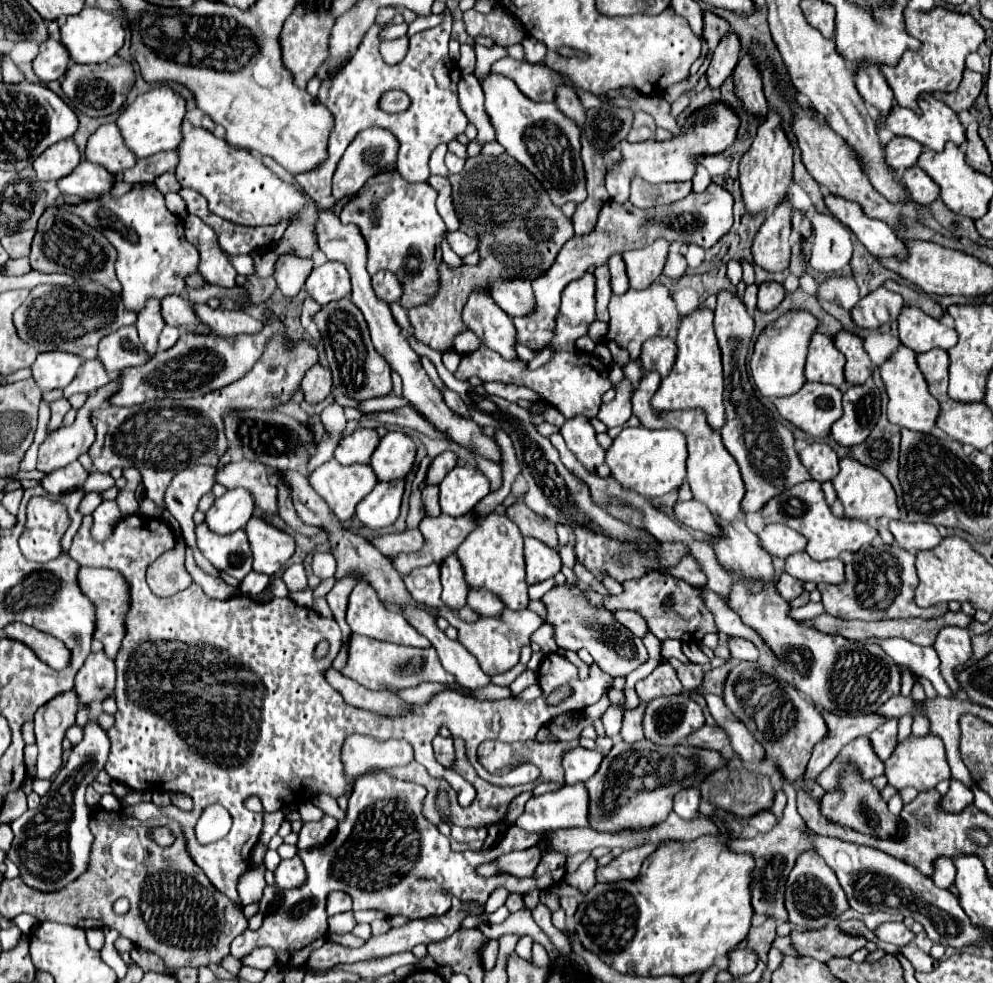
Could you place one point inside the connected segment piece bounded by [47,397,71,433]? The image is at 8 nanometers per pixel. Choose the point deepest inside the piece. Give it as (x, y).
(58, 408)

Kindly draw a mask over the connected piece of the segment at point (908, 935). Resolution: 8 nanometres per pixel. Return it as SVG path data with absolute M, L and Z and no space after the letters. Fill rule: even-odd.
M881 923L881 925L875 929L875 935L877 935L879 941L893 943L893 945L897 945L897 947L909 945L909 941L915 937L903 923Z

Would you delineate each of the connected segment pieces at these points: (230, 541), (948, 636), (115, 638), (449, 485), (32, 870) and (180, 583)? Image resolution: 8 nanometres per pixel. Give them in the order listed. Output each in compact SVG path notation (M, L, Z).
M203 521L195 527L195 533L197 533L197 545L201 553L217 569L227 571L239 581L251 571L253 555L249 549L247 533L243 529L229 533L229 535L219 535L219 533L213 533Z
M945 627L937 635L937 641L933 647L941 659L941 675L953 689L957 667L965 665L973 655L969 631L961 627Z
M81 567L79 571L79 585L83 593L93 601L97 609L97 635L95 639L103 641L105 653L115 659L117 649L121 647L121 641L125 637L125 613L129 609L129 581L121 577L119 571L115 569L89 569Z
M455 467L439 487L441 511L451 517L461 517L489 493L489 479L477 467Z
M95 721L87 723L83 731L83 741L73 747L67 763L55 775L51 789L47 791L47 795L41 797L41 803L33 811L25 811L19 819L11 823L15 837L5 857L19 867L21 879L35 891L47 893L63 889L79 875L83 875L89 867L93 835L89 831L91 811L85 803L85 789L105 767L109 755L109 741L107 733Z
M177 537L173 551L167 551L149 565L147 583L159 597L171 597L193 583L191 575L185 569L185 543L181 537Z

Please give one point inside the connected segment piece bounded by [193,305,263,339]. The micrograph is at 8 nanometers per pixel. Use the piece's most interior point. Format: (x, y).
(230, 325)

